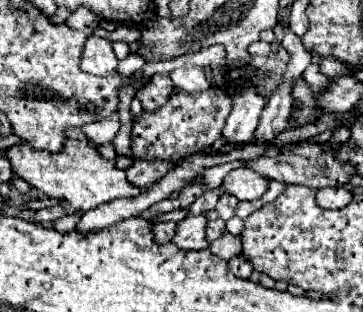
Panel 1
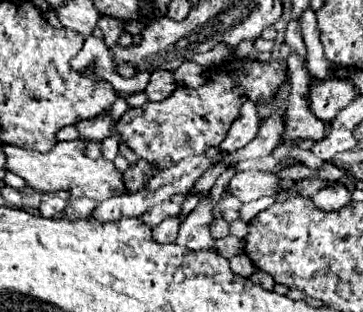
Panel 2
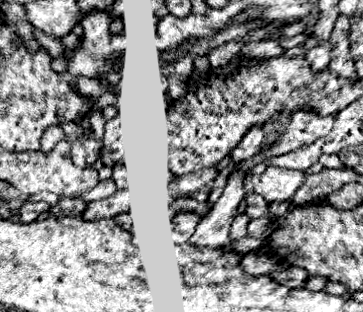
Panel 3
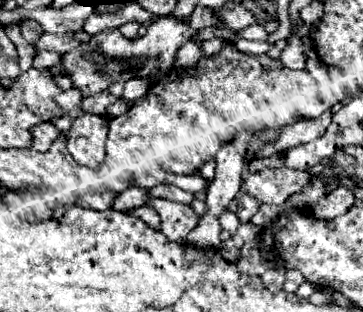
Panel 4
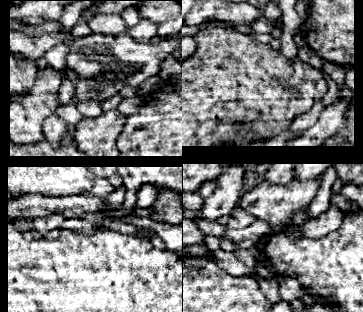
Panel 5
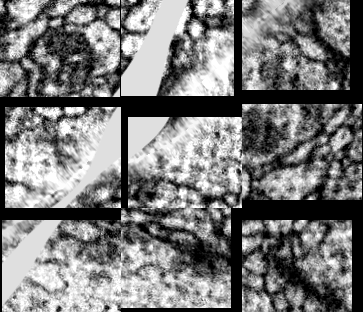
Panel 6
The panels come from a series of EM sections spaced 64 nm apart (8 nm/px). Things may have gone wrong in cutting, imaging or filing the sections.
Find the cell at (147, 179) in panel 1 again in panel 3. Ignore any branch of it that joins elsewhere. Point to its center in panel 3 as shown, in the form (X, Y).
(106, 189)

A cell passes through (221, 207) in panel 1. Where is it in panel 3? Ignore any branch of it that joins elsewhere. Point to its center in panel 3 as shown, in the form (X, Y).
(257, 207)

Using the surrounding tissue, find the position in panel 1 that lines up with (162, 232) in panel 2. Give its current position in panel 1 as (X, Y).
(163, 230)

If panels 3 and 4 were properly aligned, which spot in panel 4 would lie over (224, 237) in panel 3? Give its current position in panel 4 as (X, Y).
(217, 237)

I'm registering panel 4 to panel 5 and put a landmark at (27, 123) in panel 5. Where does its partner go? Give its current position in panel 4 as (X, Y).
(10, 126)

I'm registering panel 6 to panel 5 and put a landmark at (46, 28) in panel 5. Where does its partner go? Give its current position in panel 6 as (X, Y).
(26, 24)

